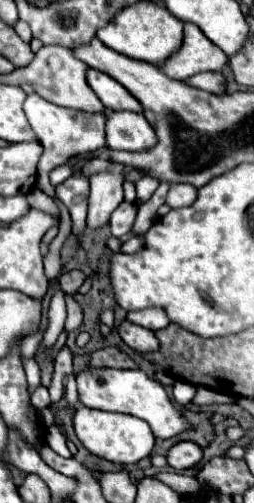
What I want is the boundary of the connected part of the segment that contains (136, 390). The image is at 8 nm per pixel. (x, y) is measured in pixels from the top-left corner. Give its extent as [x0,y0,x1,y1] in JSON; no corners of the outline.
[77,367,191,439]

